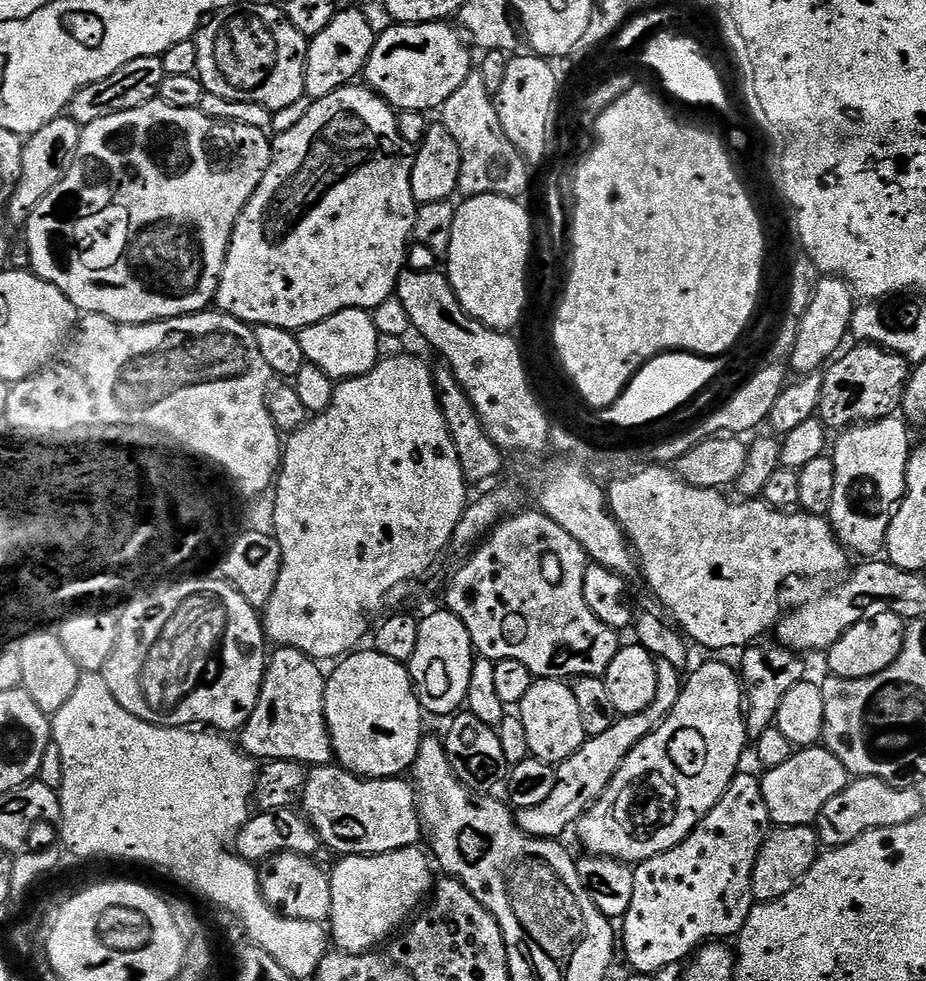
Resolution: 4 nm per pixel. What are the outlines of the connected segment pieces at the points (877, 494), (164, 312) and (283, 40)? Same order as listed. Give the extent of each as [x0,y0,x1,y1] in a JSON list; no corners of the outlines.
[[827,416,910,558],[26,98,272,324],[194,2,309,113]]

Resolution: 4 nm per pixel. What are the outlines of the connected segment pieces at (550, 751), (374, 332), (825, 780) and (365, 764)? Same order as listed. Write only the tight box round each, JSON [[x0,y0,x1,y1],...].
[[518,679,586,766],[298,308,381,382],[760,746,850,828],[324,650,422,780]]

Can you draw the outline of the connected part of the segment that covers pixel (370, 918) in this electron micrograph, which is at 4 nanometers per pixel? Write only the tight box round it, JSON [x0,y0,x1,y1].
[330,847,434,956]

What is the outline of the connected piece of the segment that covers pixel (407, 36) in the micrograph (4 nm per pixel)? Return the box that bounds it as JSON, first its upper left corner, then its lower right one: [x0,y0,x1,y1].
[363,22,474,114]

